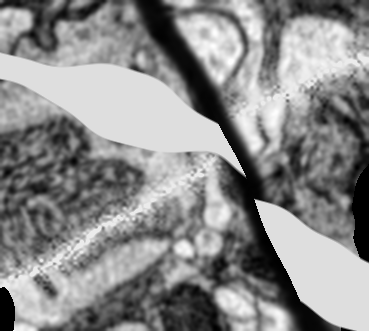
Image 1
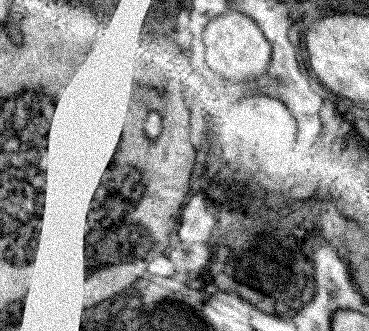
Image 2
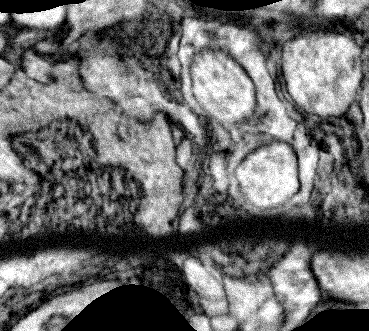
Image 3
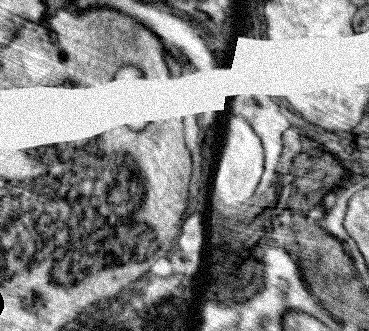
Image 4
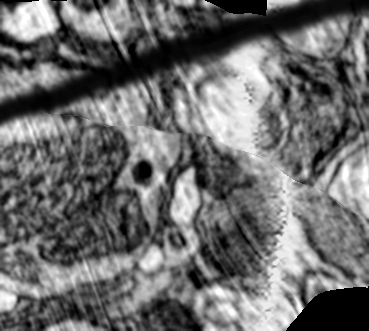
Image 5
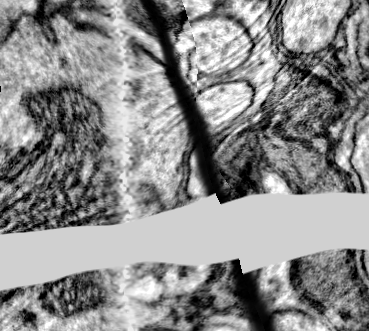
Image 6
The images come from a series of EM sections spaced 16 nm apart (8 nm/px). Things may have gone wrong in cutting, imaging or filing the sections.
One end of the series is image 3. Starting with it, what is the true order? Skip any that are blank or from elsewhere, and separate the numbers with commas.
3, 1, 2, 6, 4, 5

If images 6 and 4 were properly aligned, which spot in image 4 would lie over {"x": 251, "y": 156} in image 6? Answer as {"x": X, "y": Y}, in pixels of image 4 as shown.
{"x": 263, "y": 236}

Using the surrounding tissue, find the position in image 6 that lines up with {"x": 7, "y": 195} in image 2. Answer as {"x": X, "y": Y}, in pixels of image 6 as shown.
{"x": 36, "y": 202}

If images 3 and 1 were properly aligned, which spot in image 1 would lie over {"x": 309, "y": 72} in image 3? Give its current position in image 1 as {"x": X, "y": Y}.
{"x": 302, "y": 51}

